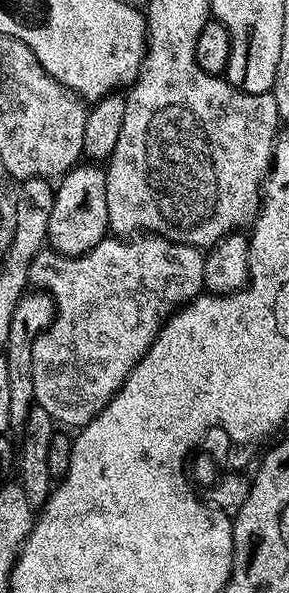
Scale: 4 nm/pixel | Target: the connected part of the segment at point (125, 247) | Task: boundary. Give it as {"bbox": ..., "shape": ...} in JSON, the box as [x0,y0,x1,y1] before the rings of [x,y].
{"bbox":[28,234,205,426],"shape":[[[151,234],[141,235],[139,238],[105,238],[98,242],[86,254],[81,256],[62,256],[59,252],[53,252],[51,247],[45,246],[36,253],[36,257],[30,262],[28,275],[31,283],[37,289],[43,290],[55,300],[55,320],[47,329],[41,331],[32,341],[33,350],[33,386],[35,403],[46,414],[52,416],[53,421],[64,424],[76,424],[83,426],[89,420],[93,420],[104,407],[112,401],[113,396],[119,392],[121,386],[126,382],[126,378],[139,364],[140,359],[150,350],[150,346],[156,337],[159,336],[161,328],[173,312],[189,305],[197,296],[205,291],[204,287],[204,257],[205,253],[201,249],[189,244],[179,244],[173,240],[166,240],[162,236]]]}

